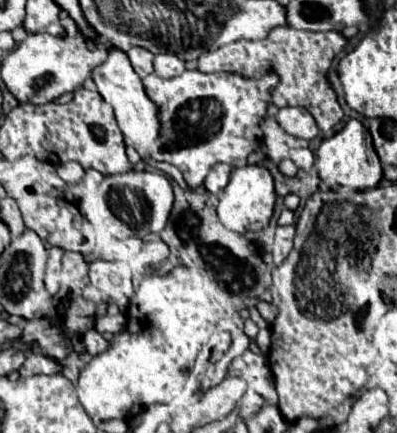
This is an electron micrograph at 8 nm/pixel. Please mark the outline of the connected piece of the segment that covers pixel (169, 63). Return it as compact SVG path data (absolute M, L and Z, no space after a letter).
M160 53L154 57L154 73L158 77L164 77L164 79L170 79L170 77L176 77L184 71L184 61L180 61L174 53Z

